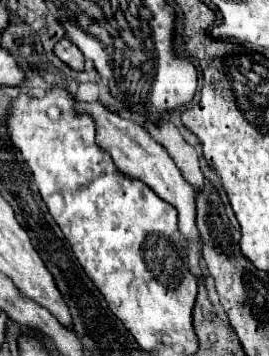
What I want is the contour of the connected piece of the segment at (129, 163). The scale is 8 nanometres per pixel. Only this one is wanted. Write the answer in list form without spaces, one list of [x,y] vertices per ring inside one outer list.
[[[77,101],[75,105],[75,113],[91,113],[95,127],[97,127],[97,143],[101,147],[101,151],[105,151],[107,155],[111,155],[111,159],[115,161],[115,165],[119,167],[119,171],[131,179],[139,179],[143,181],[147,187],[151,187],[163,201],[171,203],[177,213],[179,213],[179,231],[187,237],[189,241],[189,269],[201,277],[201,239],[199,239],[199,231],[195,225],[195,189],[183,179],[179,167],[175,165],[175,161],[169,157],[169,153],[135,121],[125,119],[117,113],[111,113],[107,107],[103,107],[99,101],[93,103],[83,103]]]

